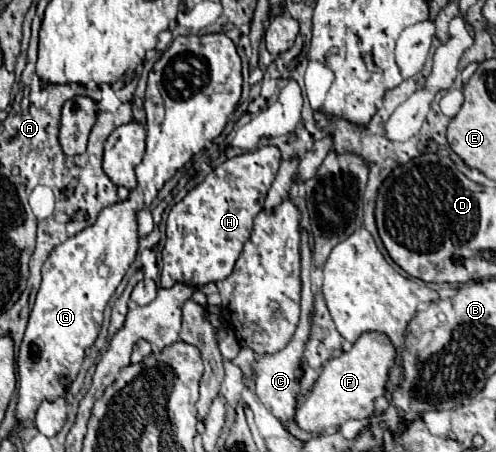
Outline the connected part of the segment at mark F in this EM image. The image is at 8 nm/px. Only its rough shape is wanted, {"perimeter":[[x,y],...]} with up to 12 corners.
{"perimeter":[[369,332],[329,360],[295,422],[319,434],[369,418],[395,346]]}

